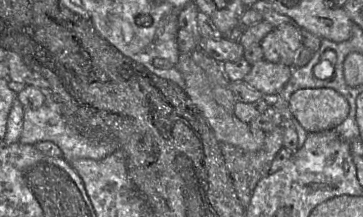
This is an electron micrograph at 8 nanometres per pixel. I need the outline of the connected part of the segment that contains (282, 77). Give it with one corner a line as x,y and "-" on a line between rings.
262,59
251,66
244,82
249,87
260,91
265,98
271,99
285,87
291,77
293,68

